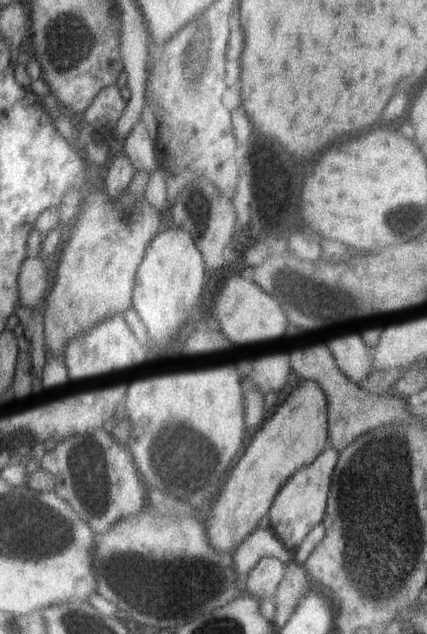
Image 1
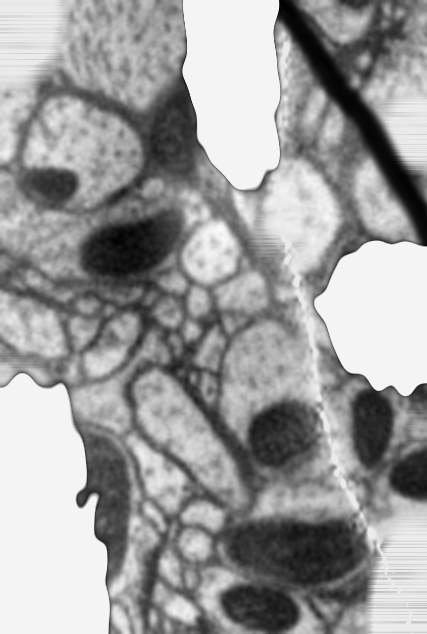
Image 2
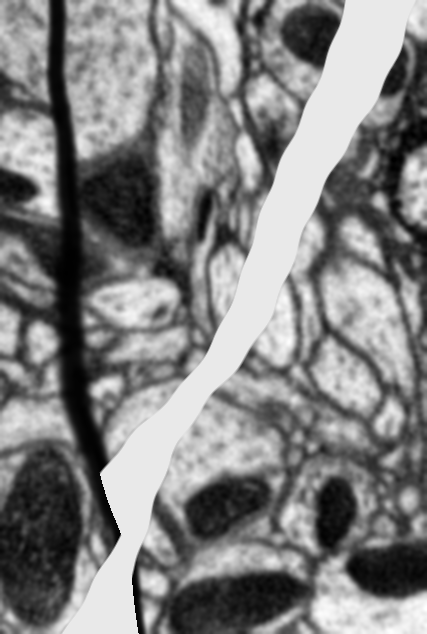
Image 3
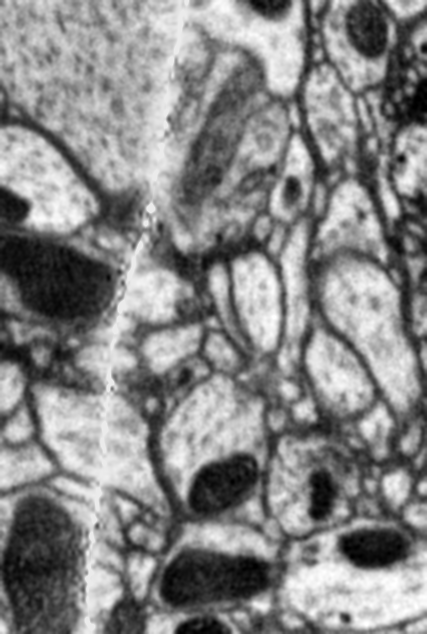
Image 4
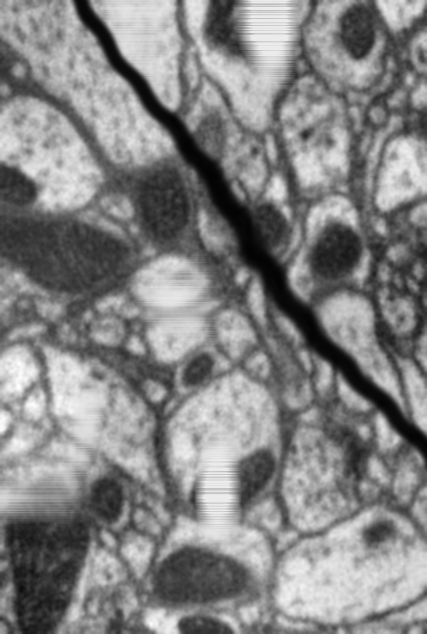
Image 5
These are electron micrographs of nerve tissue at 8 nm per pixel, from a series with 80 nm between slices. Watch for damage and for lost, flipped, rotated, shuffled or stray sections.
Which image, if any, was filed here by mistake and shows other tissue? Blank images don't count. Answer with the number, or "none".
none

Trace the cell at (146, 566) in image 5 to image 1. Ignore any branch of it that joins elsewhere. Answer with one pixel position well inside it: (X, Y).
(263, 579)

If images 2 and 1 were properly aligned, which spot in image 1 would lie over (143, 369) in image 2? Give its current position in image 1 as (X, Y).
(323, 376)

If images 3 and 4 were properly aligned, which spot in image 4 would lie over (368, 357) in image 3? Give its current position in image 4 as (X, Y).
(358, 340)

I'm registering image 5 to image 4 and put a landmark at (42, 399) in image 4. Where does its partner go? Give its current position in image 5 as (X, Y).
(68, 367)

